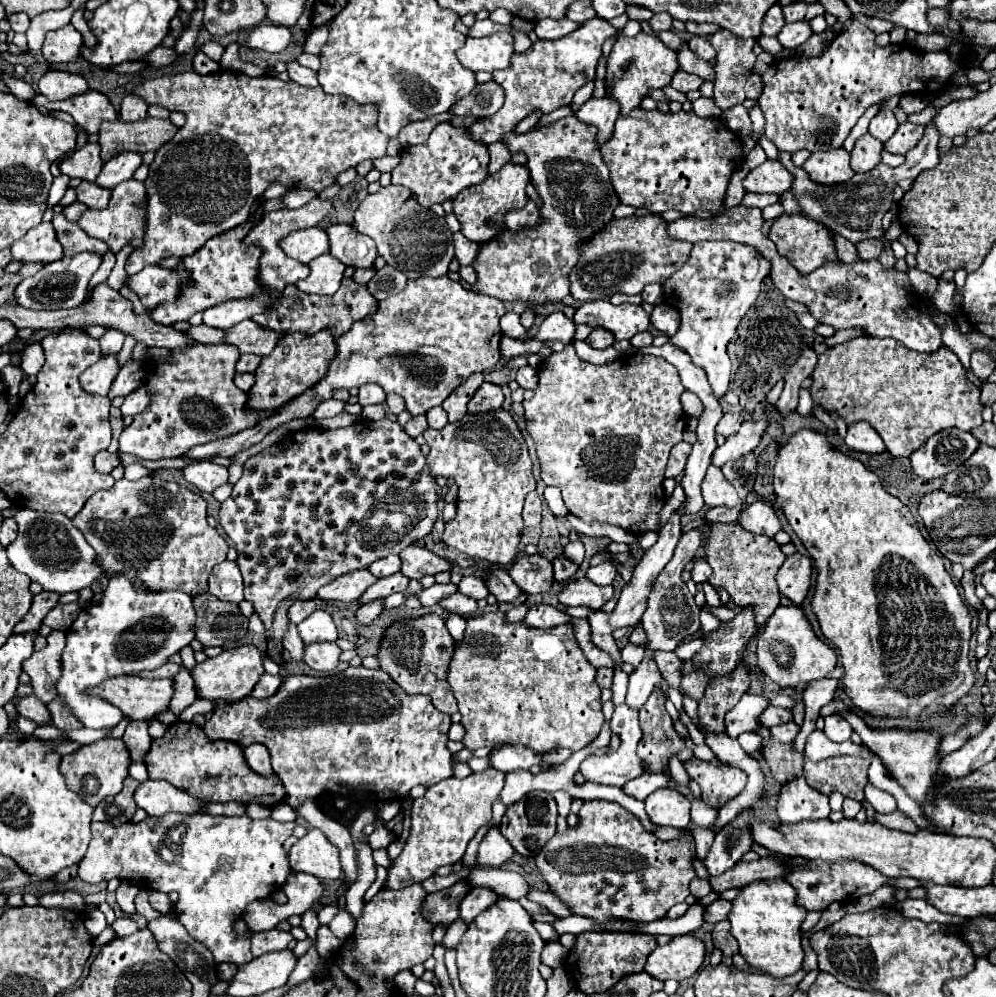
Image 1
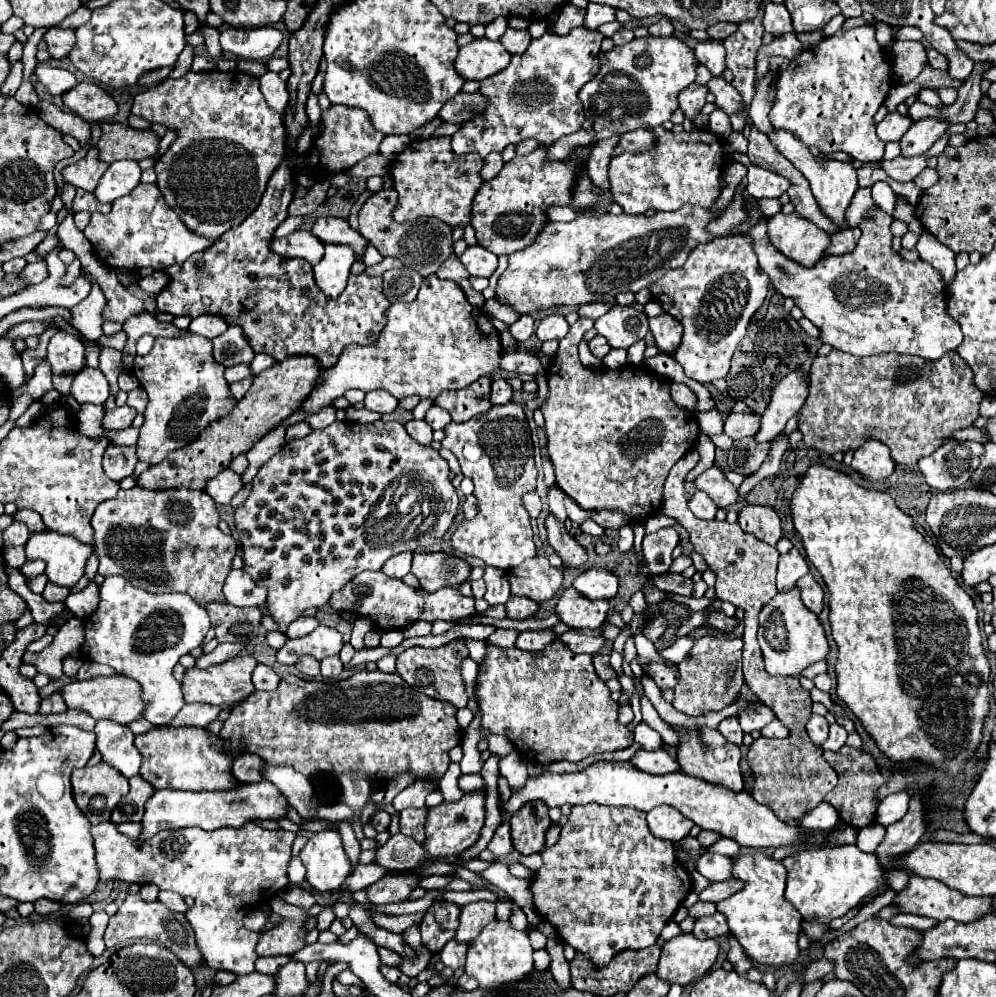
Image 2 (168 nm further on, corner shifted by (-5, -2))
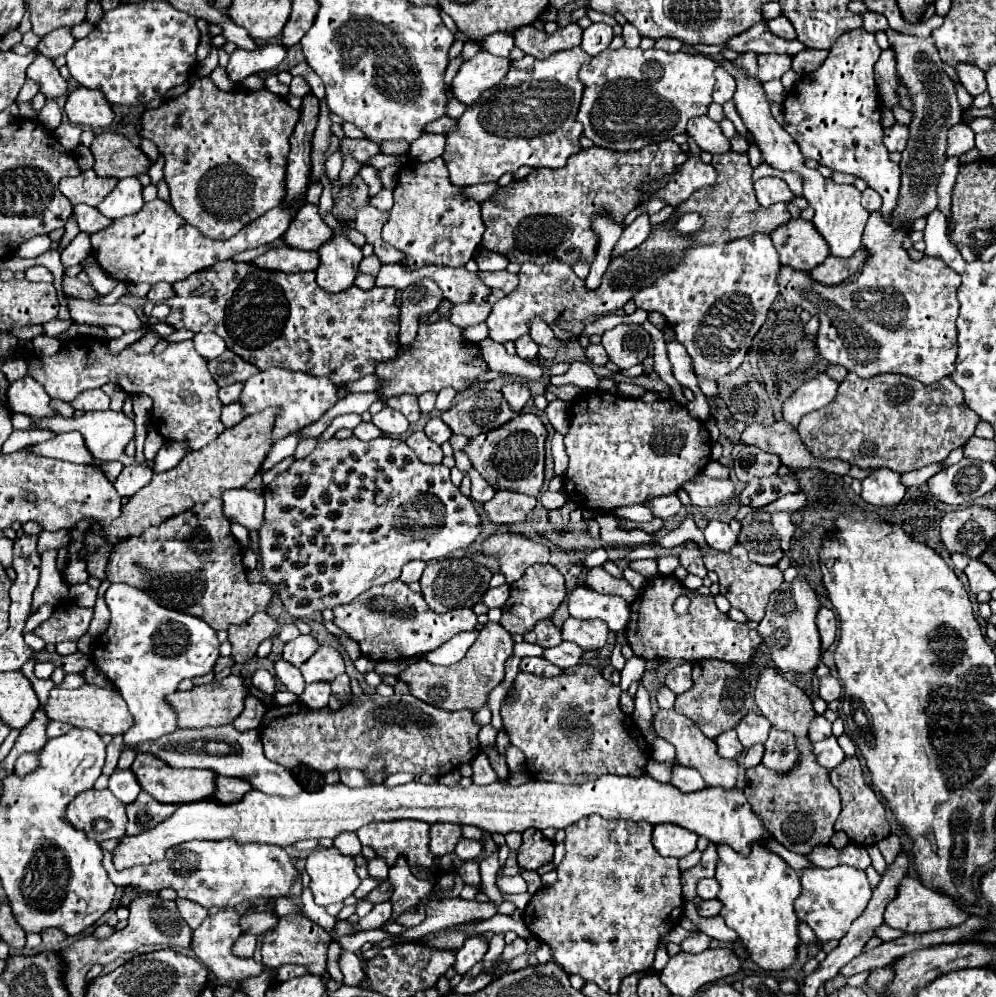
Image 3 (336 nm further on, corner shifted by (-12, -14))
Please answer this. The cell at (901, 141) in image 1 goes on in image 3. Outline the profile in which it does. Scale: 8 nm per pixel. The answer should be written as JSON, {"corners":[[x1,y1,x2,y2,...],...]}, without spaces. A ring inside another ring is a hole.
{"corners":[[959,122,953,128,949,128,947,140,949,140,947,156,961,156,975,146,975,132,965,122]]}

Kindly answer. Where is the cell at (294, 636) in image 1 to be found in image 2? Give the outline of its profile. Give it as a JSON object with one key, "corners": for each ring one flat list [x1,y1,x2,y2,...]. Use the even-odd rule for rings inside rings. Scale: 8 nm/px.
{"corners":[[300,656,294,666,298,672,306,674,306,678,320,678,320,662,314,656]]}

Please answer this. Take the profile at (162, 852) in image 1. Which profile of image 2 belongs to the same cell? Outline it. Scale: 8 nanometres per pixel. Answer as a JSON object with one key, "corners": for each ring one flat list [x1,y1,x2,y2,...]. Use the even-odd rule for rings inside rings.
{"corners":[[102,822,92,826,92,838,96,848,96,864,100,880,122,880,130,884,156,884,160,890,172,890,180,896,194,898,194,906,186,910,186,920,194,928,196,944,200,946,206,964,212,970,228,970,238,976,254,972,254,962,258,960,256,942,258,932,250,932,242,926,244,914,264,900,270,900,284,886,288,886,286,866,290,862,290,848,296,838,296,832,288,830,266,830,254,822,248,822,240,828,218,828,218,830,202,830,202,828,176,828,162,830,148,840,128,838,116,830,114,822]]}

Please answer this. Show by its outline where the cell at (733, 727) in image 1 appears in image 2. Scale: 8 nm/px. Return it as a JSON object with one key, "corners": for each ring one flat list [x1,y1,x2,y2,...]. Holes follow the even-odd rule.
{"corners":[[736,716,722,720,722,722,720,722,720,726,718,726,718,732,720,732,728,742,738,744,738,746,742,744,744,732,742,732,742,726,740,726,740,722,738,722,738,718,736,718]]}

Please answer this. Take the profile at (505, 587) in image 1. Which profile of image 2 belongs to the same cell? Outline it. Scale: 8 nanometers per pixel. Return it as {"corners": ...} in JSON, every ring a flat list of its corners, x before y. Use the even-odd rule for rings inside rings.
{"corners":[[510,596,510,600,506,602,506,612,508,618,530,618,534,612,538,610,538,602,530,600,530,598,518,598,518,596]]}

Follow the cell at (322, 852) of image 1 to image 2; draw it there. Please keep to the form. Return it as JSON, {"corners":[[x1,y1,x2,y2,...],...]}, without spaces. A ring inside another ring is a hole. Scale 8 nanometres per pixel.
{"corners":[[330,830,312,834,300,852,300,860,306,868,308,884,318,892,338,890,352,872,340,834]]}

